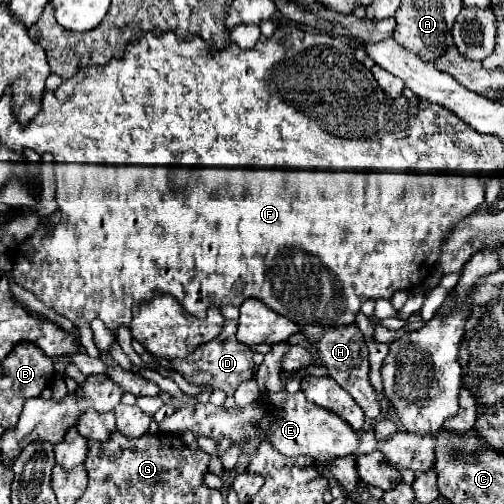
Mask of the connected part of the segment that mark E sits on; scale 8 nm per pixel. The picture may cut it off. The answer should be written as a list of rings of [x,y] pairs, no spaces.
[[[297,391],[295,395],[289,395],[287,401],[277,407],[265,409],[265,403],[251,403],[247,407],[215,407],[213,403],[197,403],[195,409],[183,407],[177,409],[171,417],[163,419],[159,423],[161,433],[185,433],[193,431],[195,435],[209,435],[215,441],[219,441],[221,435],[231,437],[231,441],[239,441],[243,437],[255,437],[269,433],[269,441],[281,455],[309,455],[317,463],[323,463],[325,459],[335,457],[347,457],[353,455],[361,443],[359,431],[353,427],[347,427],[339,415],[333,411],[323,411],[323,407],[315,407],[315,403],[307,401],[303,391]]]

